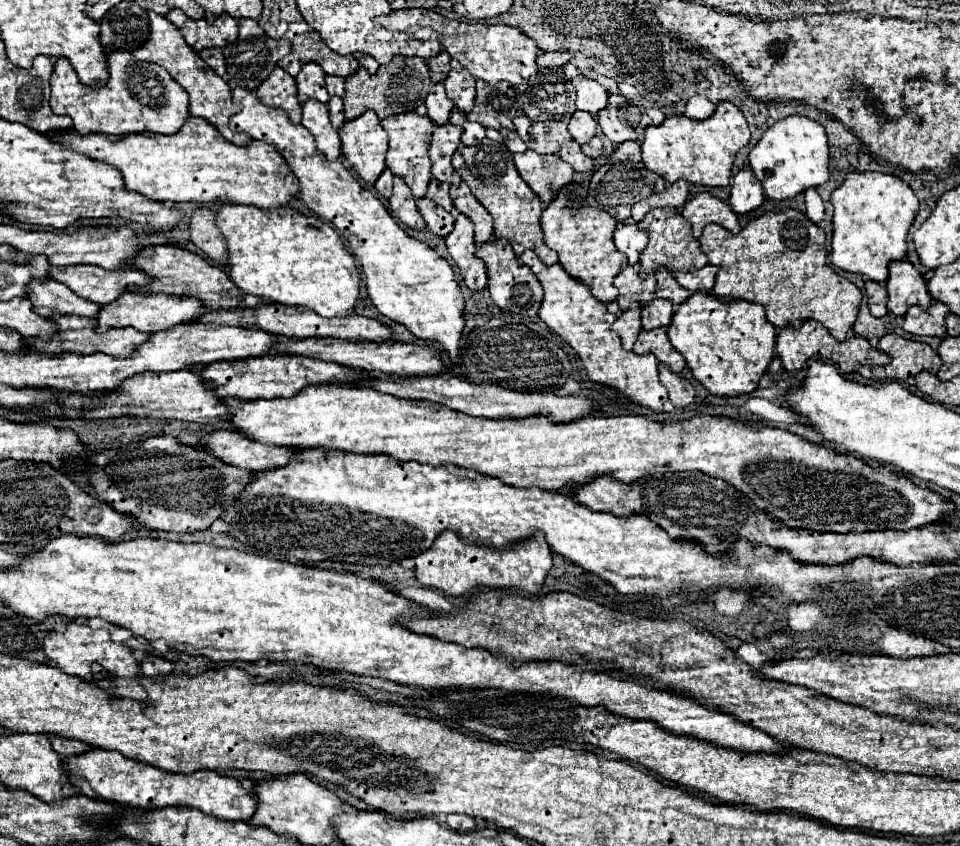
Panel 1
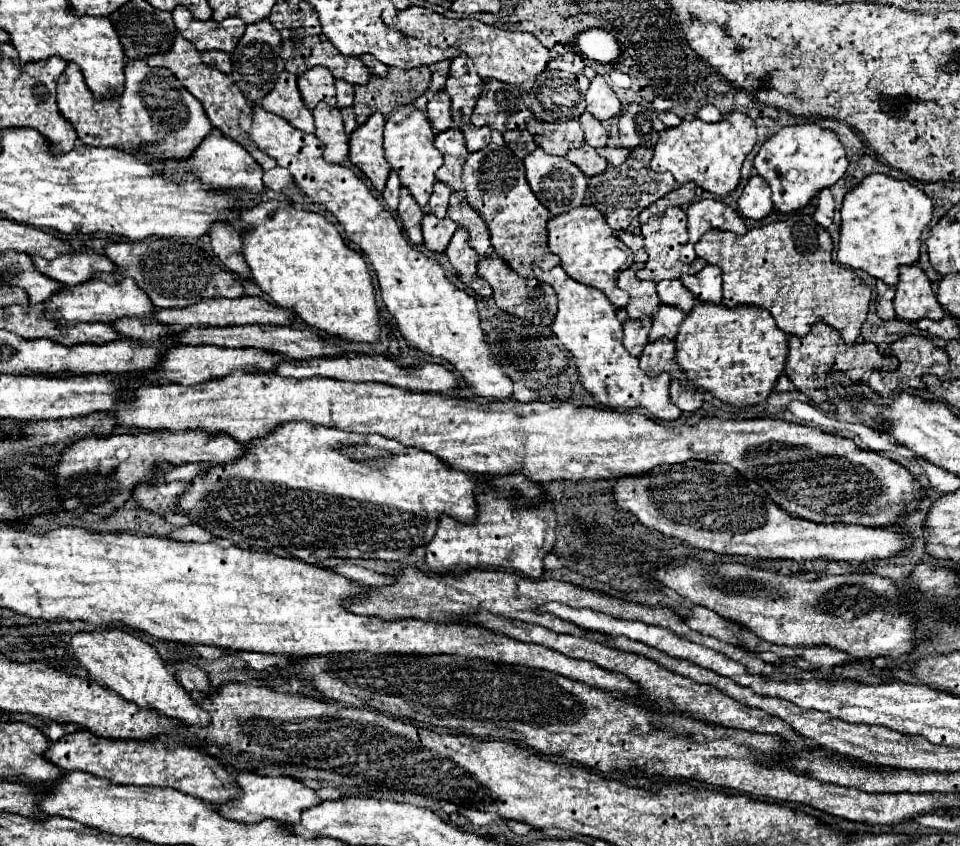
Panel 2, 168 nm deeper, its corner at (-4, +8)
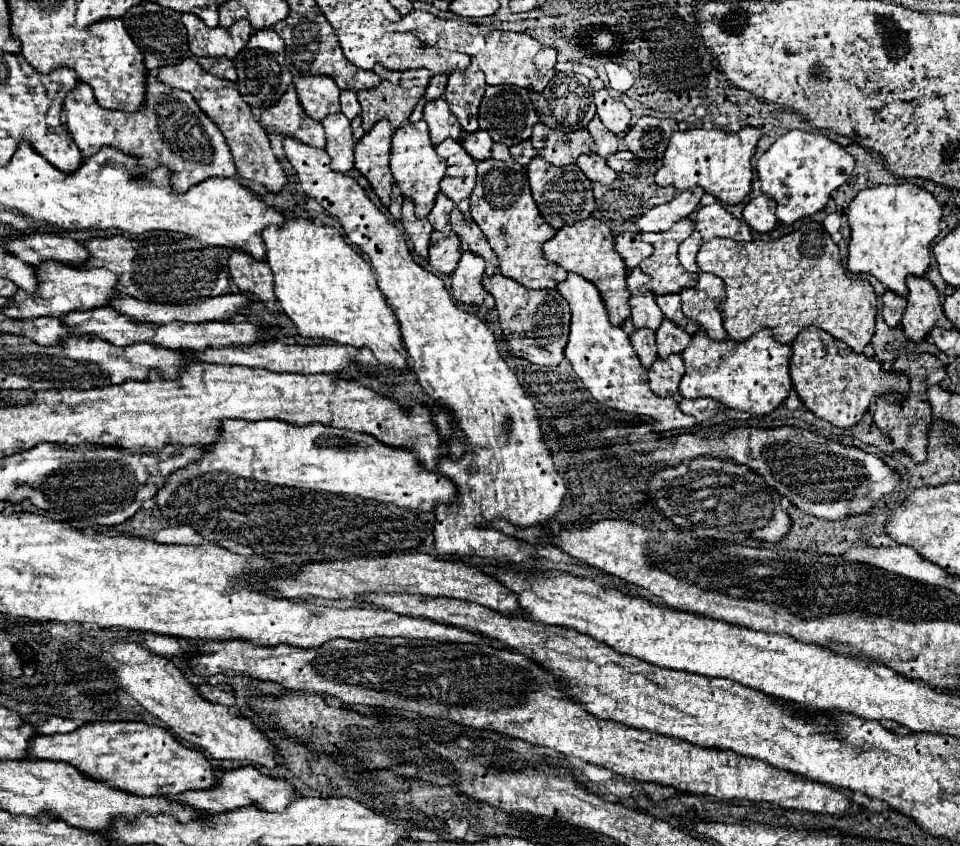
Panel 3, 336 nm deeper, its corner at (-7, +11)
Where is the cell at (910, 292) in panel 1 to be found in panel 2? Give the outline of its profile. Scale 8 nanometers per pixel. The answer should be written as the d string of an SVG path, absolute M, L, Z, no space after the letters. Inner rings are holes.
M900 266L900 282L894 298L896 316L904 322L918 322L922 318L942 320L944 310L936 300L932 284L920 266Z

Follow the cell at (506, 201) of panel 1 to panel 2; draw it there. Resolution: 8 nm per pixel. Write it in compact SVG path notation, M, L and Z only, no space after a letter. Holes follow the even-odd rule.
M488 144L484 150L470 154L464 164L462 182L468 194L468 204L482 216L488 226L494 252L522 278L532 278L532 264L542 270L552 270L560 264L556 254L550 254L546 242L546 224L550 220L548 210L540 206L532 194L526 178L524 164L506 146Z

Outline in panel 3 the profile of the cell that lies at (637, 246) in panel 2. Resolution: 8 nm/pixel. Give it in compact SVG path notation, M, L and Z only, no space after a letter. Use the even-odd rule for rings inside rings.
M619 233L615 237L615 249L625 259L627 269L637 267L643 259L647 259L653 253L653 247L649 243L643 243L639 233Z

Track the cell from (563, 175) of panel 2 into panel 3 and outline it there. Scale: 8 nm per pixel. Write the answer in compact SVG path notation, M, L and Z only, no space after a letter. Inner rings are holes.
M537 155L527 165L527 173L529 173L529 185L533 191L533 199L541 211L541 215L545 217L545 221L551 227L559 229L563 225L571 225L575 221L587 219L591 215L591 211L595 209L591 181L583 175L583 171L575 163L567 165L567 167L551 167L551 163L547 163L545 159L539 159L539 155Z

